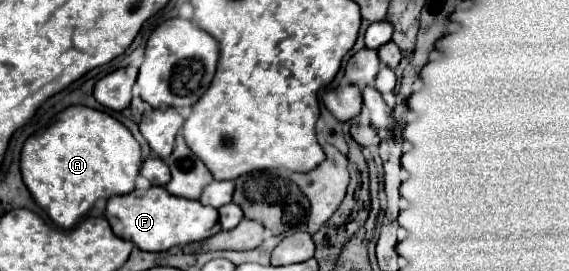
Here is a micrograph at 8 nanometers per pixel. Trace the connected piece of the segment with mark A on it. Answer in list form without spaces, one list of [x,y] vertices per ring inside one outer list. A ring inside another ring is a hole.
[[[70,106],[54,122],[32,134],[20,158],[24,184],[48,218],[70,230],[94,206],[98,198],[128,194],[136,188],[142,154],[132,132],[106,112],[88,106]]]

